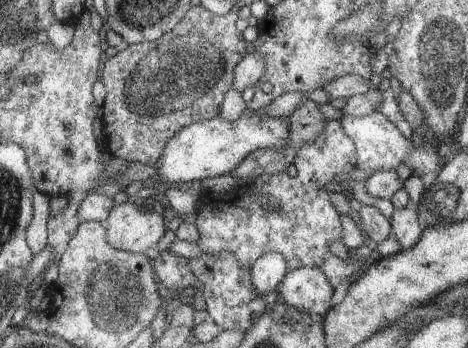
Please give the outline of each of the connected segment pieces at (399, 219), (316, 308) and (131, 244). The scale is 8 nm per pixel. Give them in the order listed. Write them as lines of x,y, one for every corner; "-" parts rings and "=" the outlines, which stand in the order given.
409,205
402,210
394,209
390,222
392,234
400,242
402,249
414,246
421,239
424,224
414,205
=
300,267
289,271
277,286
277,302
322,317
333,304
333,285
322,268
=
139,202
115,203
104,224
108,242
117,249
145,253
166,232
166,220
156,211
140,210

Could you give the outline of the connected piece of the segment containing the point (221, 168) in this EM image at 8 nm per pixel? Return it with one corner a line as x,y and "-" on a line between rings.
242,114
235,121
220,116
197,122
180,129
169,138
163,154
156,162
159,182
194,182
204,178
231,173
251,152
256,149
284,148
290,140
289,117
261,117

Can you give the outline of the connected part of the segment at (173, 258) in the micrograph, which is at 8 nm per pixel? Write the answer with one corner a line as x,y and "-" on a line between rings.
167,248
156,257
156,270
160,282
163,282
166,288
176,294
175,302
178,298
182,298
183,302
195,308
196,325
210,319
206,301
198,291
198,285
191,271
189,259
173,253

